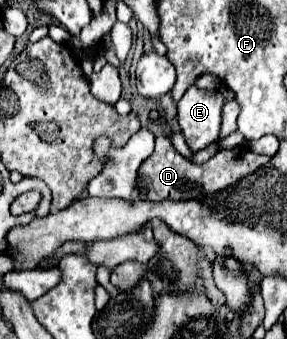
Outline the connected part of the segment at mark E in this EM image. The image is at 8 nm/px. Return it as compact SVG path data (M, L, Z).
M191 85L179 101L179 125L191 151L199 151L217 141L221 125L223 95Z

